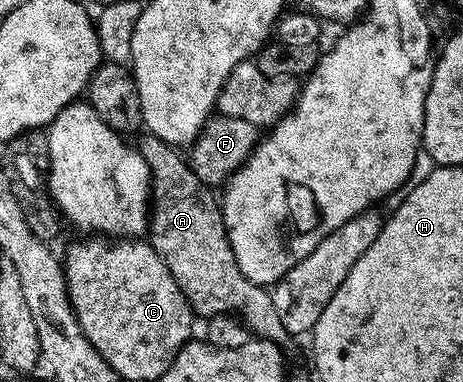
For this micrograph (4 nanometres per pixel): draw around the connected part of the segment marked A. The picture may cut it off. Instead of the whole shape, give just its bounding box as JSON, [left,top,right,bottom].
[136,132,292,347]

